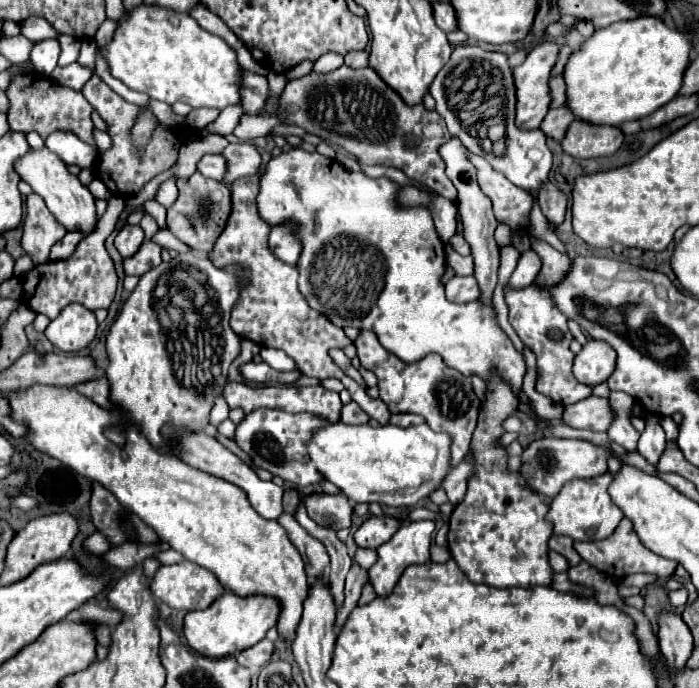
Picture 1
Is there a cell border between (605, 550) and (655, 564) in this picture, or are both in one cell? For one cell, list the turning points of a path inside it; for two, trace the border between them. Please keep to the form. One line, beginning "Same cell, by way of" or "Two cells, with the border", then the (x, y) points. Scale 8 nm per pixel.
Same cell, by way of (630, 553)

